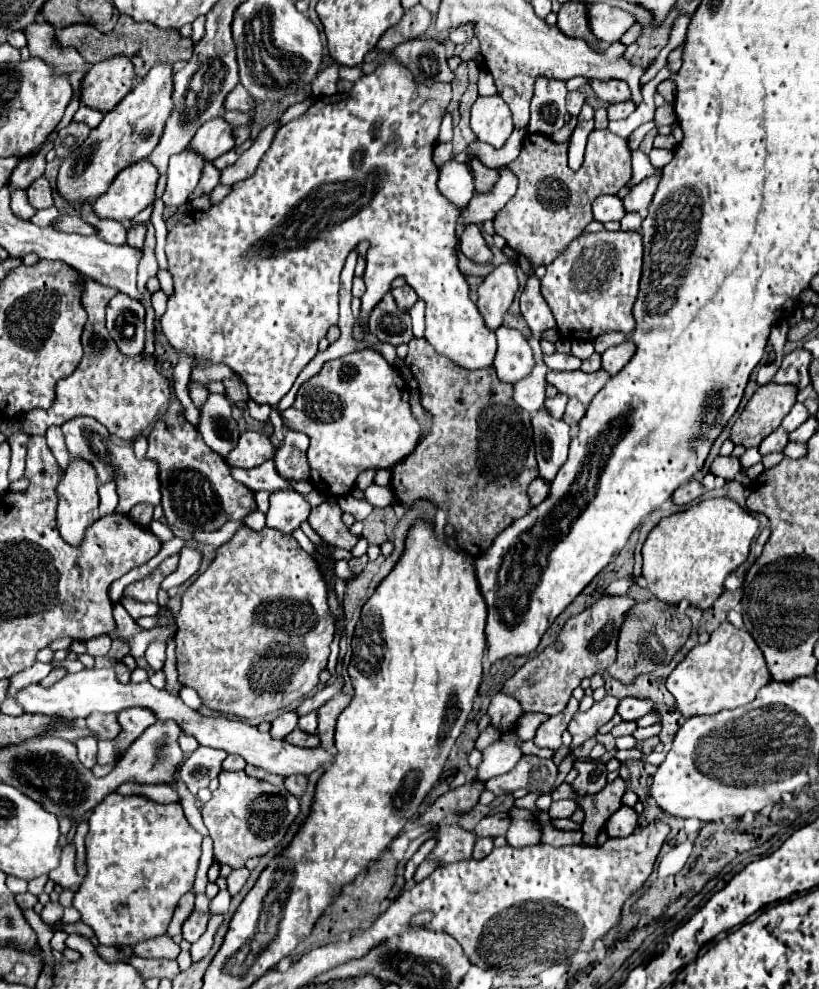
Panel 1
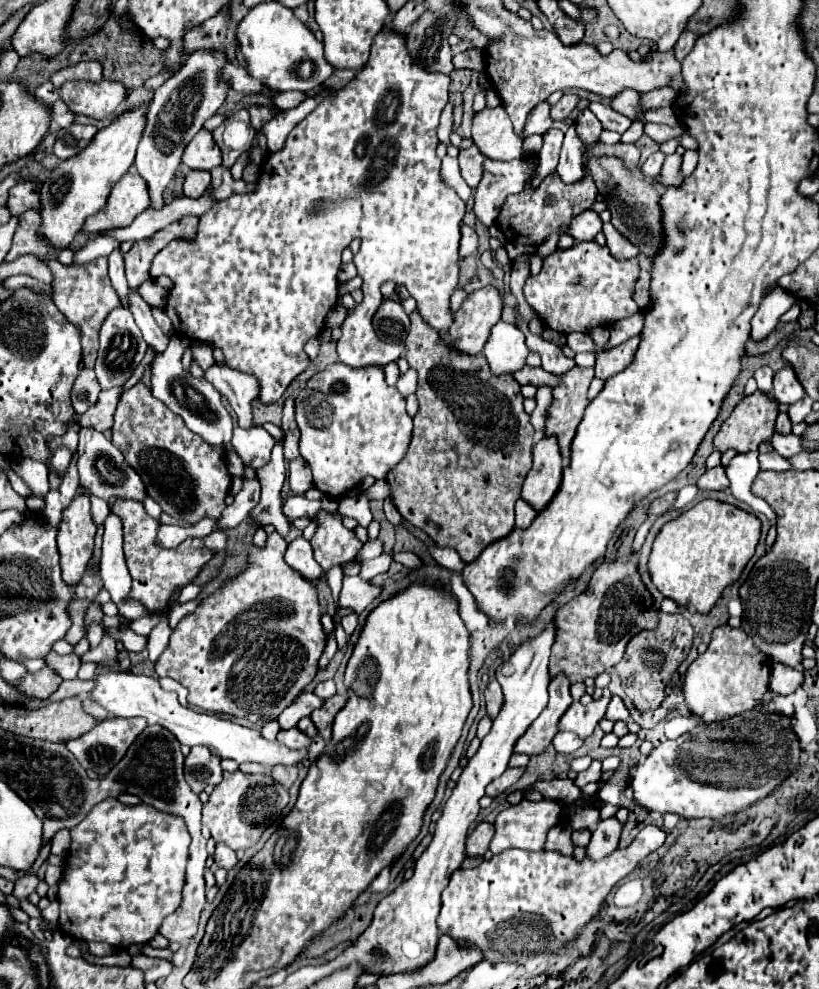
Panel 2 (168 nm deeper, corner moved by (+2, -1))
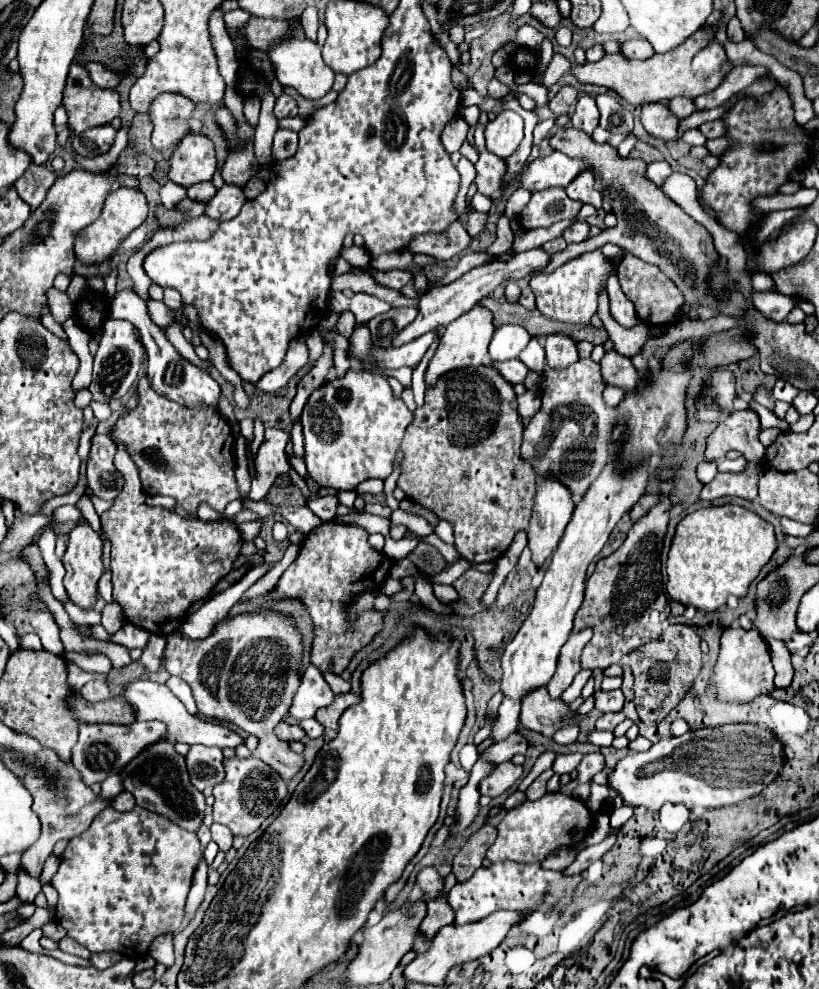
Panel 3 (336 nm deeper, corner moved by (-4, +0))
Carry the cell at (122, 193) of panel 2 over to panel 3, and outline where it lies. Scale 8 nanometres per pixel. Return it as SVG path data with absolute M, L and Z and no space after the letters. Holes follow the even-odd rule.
M120 187L120 189L112 191L108 195L108 199L104 201L100 217L94 223L90 223L84 231L80 231L80 235L76 235L76 243L74 243L76 259L80 263L86 263L86 265L108 261L116 253L116 249L120 247L120 243L136 227L140 227L146 221L146 217L148 217L148 201L146 201L146 197L144 197L142 191L128 189L128 187Z

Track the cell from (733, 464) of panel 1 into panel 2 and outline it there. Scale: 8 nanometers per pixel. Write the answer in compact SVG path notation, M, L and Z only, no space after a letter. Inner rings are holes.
M722 464L716 466L716 468L706 470L706 472L700 476L700 480L698 480L698 486L700 486L702 490L722 490L722 488L726 488L728 484L730 484L730 482L728 482L726 470L724 470Z

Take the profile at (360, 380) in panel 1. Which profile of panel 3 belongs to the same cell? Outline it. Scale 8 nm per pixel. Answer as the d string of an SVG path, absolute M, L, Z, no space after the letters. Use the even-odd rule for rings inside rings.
M350 369L342 379L324 383L320 389L314 391L300 419L304 427L304 461L308 467L308 475L320 487L354 491L366 479L386 479L392 473L392 459L402 443L406 427L412 421L412 413L408 411L402 399L396 399L392 395L386 377L362 369Z

